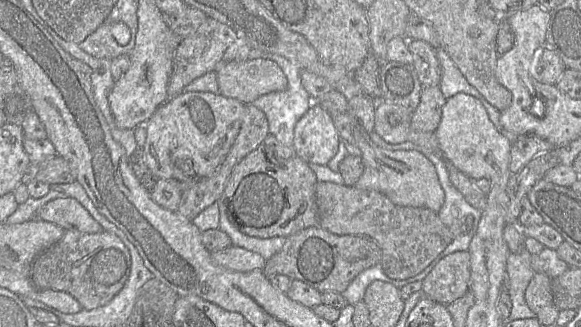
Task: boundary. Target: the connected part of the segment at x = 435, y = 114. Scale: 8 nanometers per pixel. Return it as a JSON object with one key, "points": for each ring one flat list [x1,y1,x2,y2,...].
{"points":[[440,86,423,87,420,102,411,114,410,129,435,132,441,121,446,99]]}

